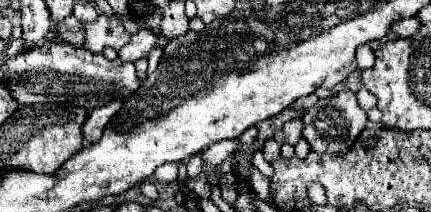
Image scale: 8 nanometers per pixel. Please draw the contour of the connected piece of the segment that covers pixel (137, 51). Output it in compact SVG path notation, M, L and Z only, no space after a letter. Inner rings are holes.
M139 29L131 37L131 41L117 51L119 53L119 59L121 61L131 61L131 63L135 63L137 59L143 59L143 57L147 57L147 53L151 49L157 47L159 39L163 39L163 35L157 35L151 29Z

